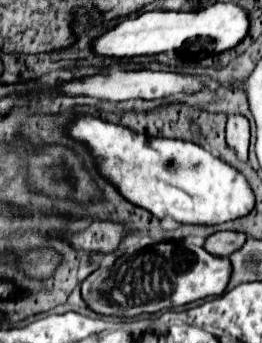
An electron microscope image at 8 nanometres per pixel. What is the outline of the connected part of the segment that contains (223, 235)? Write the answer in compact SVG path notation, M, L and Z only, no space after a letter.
M214 232L204 248L210 252L210 254L216 254L216 256L230 256L232 252L240 250L246 242L246 234L244 232Z

